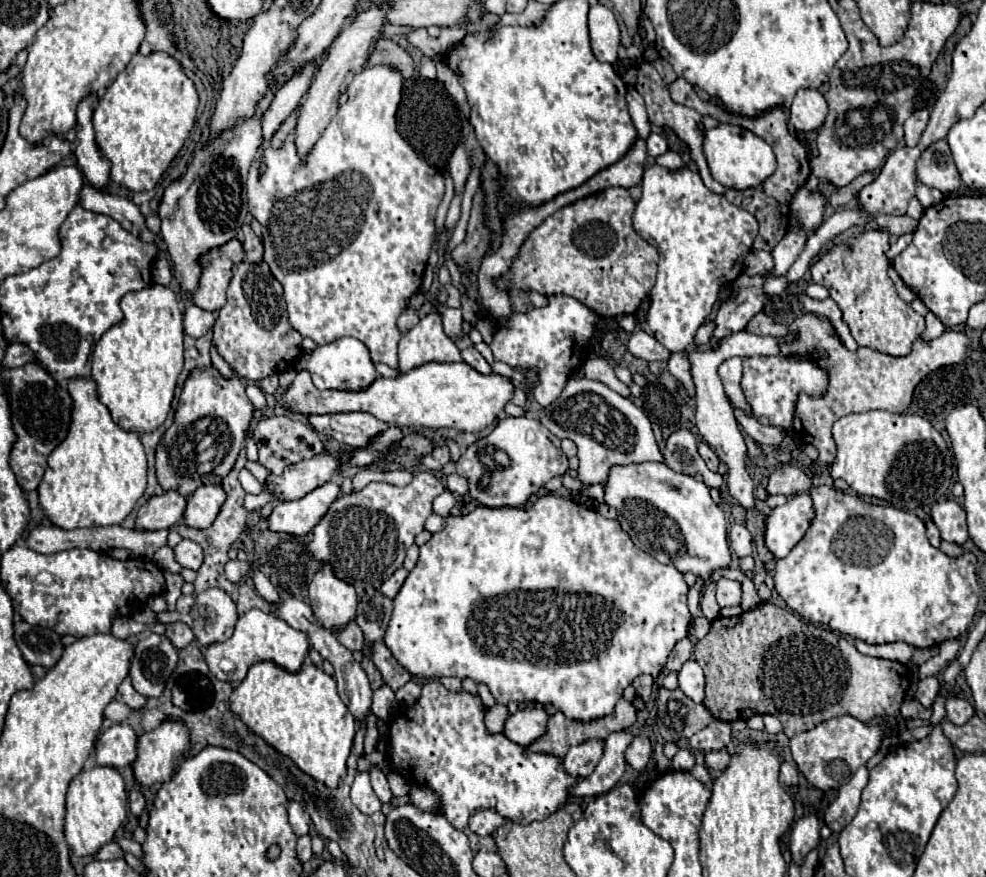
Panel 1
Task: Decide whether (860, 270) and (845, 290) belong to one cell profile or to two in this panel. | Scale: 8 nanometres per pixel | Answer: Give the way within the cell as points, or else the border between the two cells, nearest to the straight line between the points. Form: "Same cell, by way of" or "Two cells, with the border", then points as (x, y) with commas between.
Same cell, by way of (857, 280)

